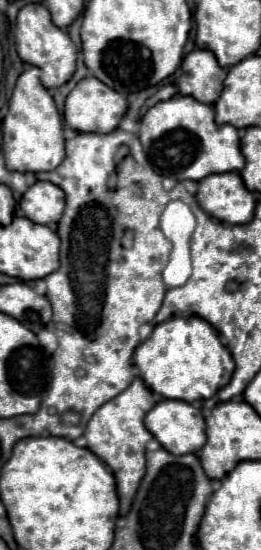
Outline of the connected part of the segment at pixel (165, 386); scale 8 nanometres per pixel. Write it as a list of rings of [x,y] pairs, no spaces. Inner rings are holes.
[[[169,318],[157,324],[151,336],[135,348],[133,362],[143,382],[159,396],[171,400],[199,402],[217,394],[229,384],[235,364],[231,352],[221,344],[219,332],[203,318]]]

